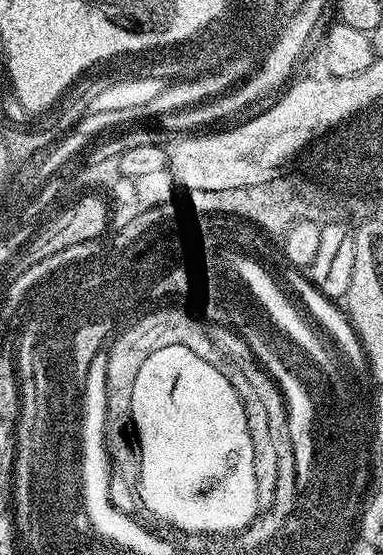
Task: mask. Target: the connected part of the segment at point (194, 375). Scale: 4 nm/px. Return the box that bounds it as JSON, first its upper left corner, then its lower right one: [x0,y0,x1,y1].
[132,345,260,537]

